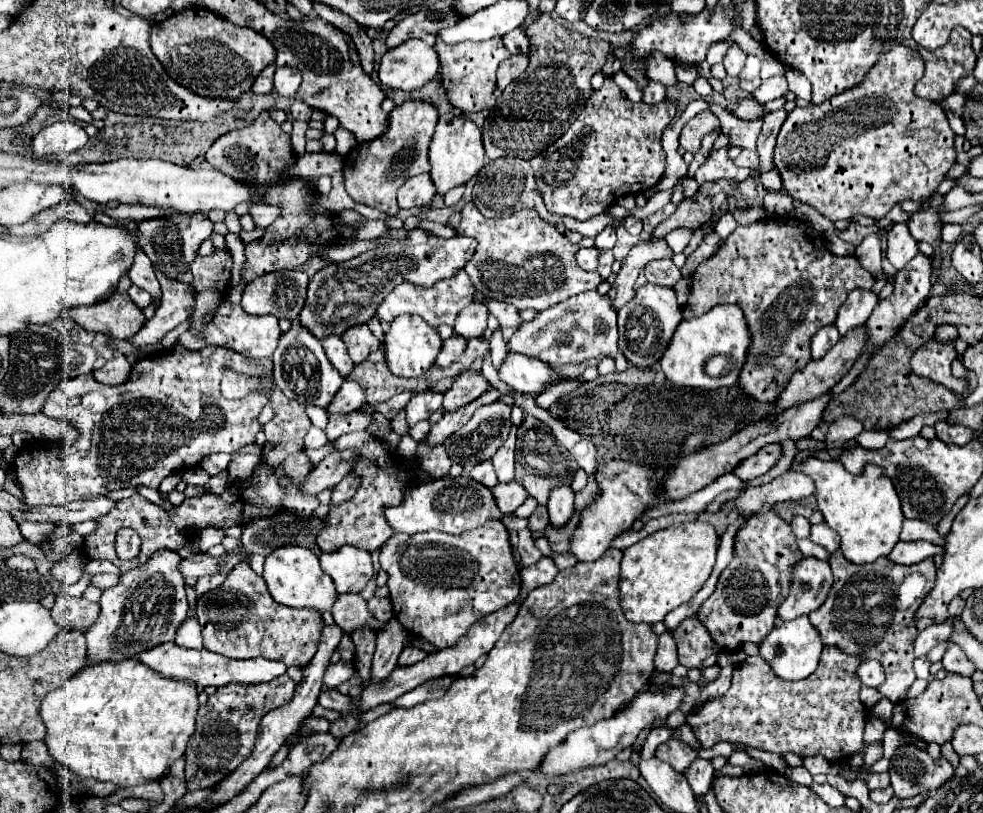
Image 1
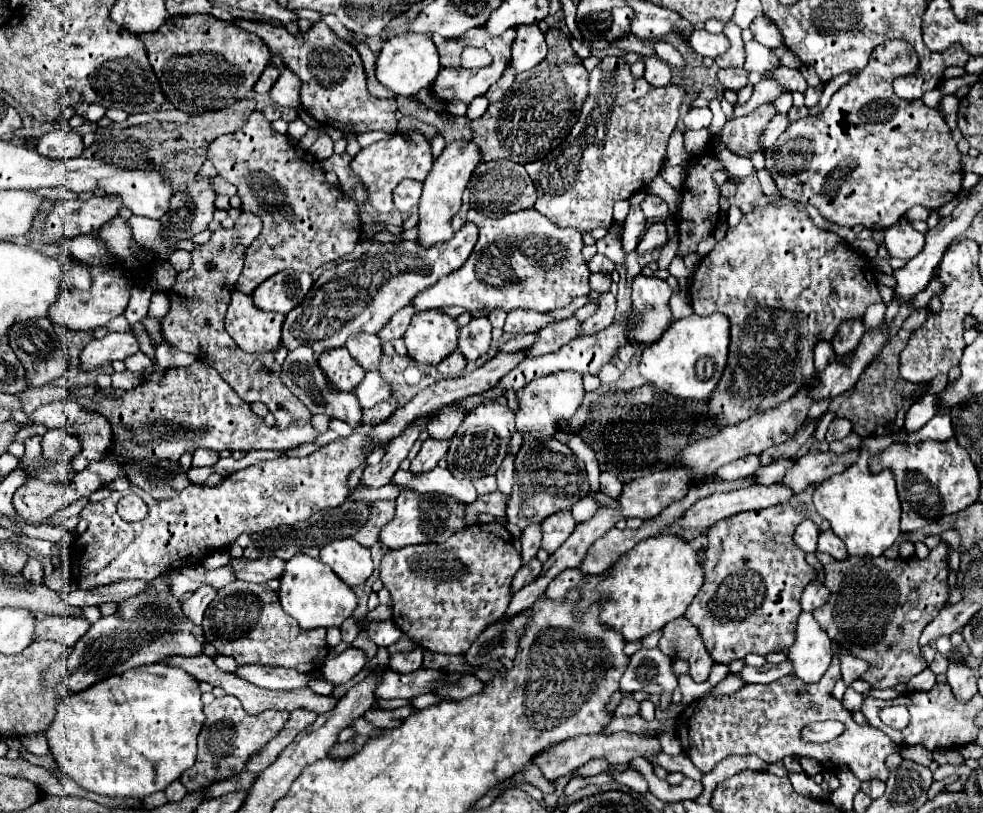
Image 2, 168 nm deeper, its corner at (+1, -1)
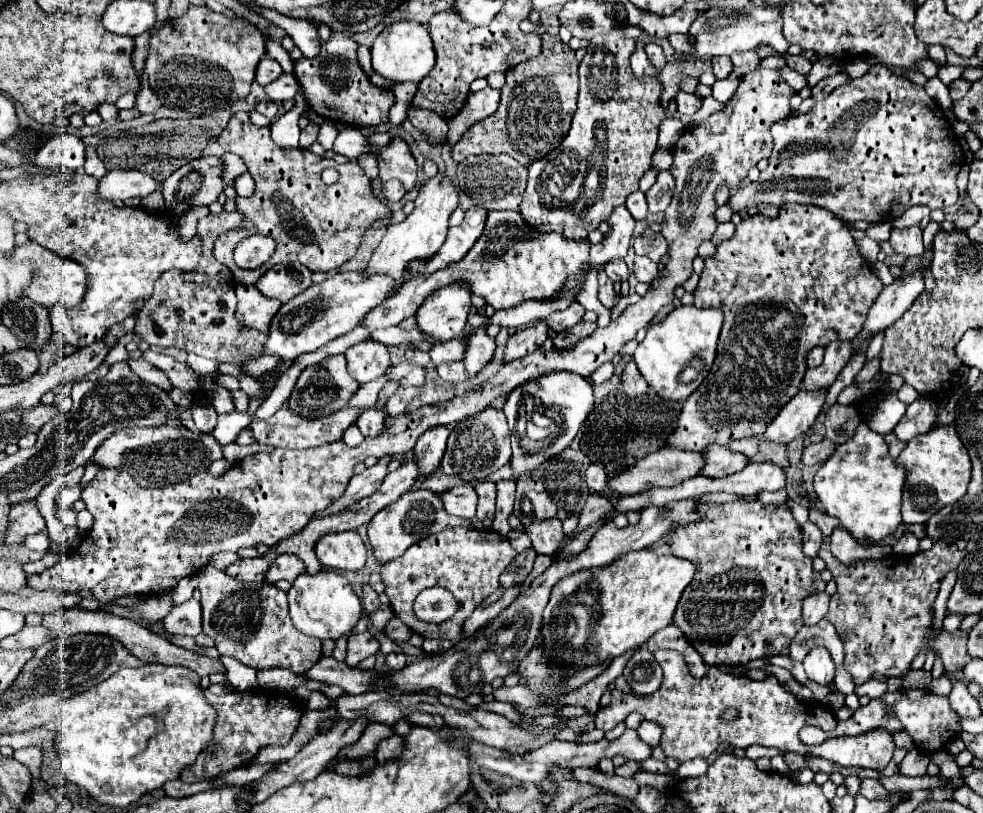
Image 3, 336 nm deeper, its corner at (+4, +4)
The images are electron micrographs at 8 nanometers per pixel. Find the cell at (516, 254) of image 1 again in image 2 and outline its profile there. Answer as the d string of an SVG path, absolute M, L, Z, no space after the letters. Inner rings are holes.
M534 208L520 210L514 214L504 214L502 218L488 218L484 214L478 214L476 210L470 210L466 216L466 222L474 222L474 226L478 226L478 242L470 258L460 270L440 278L436 284L432 284L422 294L418 294L412 300L412 304L416 306L416 312L440 308L440 306L462 306L468 312L494 310L494 308L504 312L512 308L548 312L552 308L564 308L576 296L586 296L590 292L590 284L588 284L590 270L580 252L584 244L582 244L582 234L578 230L554 226Z

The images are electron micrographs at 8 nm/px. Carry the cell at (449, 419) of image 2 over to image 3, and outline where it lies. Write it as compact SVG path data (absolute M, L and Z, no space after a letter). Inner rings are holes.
M445 425L433 427L427 433L423 433L423 437L419 437L413 449L413 457L419 465L419 477L431 475L433 471L439 469L447 437L449 437L449 429Z

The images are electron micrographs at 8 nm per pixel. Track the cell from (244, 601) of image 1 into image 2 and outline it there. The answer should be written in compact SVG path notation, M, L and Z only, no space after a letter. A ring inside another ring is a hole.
M234 580L230 584L226 584L224 588L220 588L216 598L206 608L202 628L204 628L206 638L214 644L214 648L224 656L232 656L238 664L284 666L284 668L294 668L294 670L306 674L306 672L320 670L322 662L324 662L324 656L326 656L324 630L322 628L318 628L318 630L302 630L298 626L298 622L294 622L294 618L284 614L276 592L270 590L268 586L262 586L262 584L250 584L250 582Z

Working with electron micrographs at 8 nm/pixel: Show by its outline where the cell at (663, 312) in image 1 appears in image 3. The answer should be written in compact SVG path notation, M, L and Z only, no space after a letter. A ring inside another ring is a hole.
M635 257L635 263L633 263L633 273L637 275L639 281L653 281L659 271L657 271L657 265L649 259L649 257Z

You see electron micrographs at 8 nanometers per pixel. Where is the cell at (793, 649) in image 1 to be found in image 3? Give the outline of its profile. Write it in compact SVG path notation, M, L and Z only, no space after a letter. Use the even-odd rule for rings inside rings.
M823 647L811 649L811 653L803 661L803 667L811 681L815 681L819 685L833 685L835 663L831 661L831 655L827 653L827 649L823 649Z

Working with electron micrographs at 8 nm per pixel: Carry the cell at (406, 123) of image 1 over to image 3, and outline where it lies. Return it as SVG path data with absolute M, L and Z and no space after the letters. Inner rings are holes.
M395 137L389 147L377 147L377 161L381 181L399 179L407 191L415 187L417 163L409 151L409 145L403 139Z

